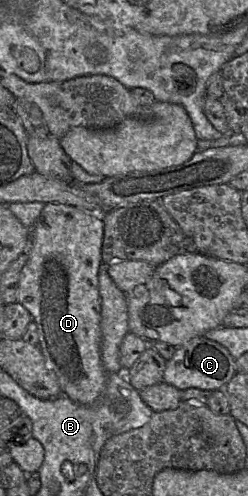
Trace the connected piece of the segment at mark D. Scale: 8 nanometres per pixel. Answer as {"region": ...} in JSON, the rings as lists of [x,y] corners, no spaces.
{"region":[[[45,203],[31,229],[29,258],[20,273],[17,302],[29,311],[37,325],[38,346],[47,367],[57,377],[61,395],[79,404],[92,404],[104,391],[109,374],[101,359],[101,299],[98,280],[99,268],[103,263],[103,215],[75,206]]]}

